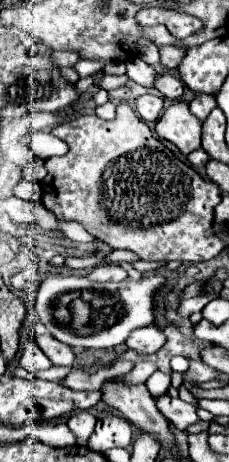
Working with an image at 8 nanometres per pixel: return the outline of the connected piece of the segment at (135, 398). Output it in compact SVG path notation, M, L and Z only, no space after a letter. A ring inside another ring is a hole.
M108 378L104 384L102 400L122 412L122 416L132 422L138 430L152 432L164 446L174 440L168 420L160 416L154 396L148 392L146 384L126 384L118 378Z

